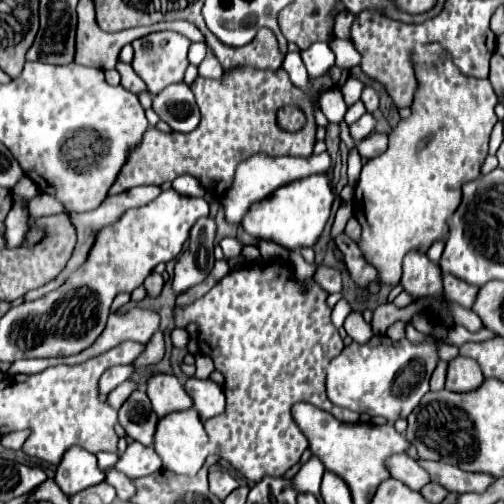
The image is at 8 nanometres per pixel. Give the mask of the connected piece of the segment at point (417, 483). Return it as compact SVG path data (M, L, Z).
M396 455L388 459L388 469L392 473L394 479L402 481L404 485L408 485L414 491L420 491L422 485L426 485L430 481L428 473L408 455Z

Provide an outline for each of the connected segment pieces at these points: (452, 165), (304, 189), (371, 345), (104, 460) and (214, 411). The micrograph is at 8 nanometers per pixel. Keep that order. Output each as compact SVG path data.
M432 43L416 49L412 53L412 67L418 81L418 89L410 105L412 115L408 119L400 119L400 123L388 133L388 149L376 159L364 163L354 195L354 215L362 225L358 247L364 253L364 259L376 267L380 281L386 285L400 283L402 259L408 251L420 249L420 253L426 253L434 241L448 237L448 219L460 205L460 189L464 183L474 181L480 175L480 167L488 155L490 131L498 121L494 113L498 99L490 81L472 79L460 73L448 53L444 53L442 45Z
M326 173L302 177L298 181L278 187L268 199L252 203L250 209L246 211L246 215L242 217L240 225L252 237L274 241L292 251L302 245L314 247L314 243L318 241L318 237L330 217L332 201L334 201L334 193L328 185Z
M374 335L368 343L352 343L326 369L326 395L334 405L356 413L380 415L388 423L406 419L420 399L428 393L428 379L436 367L438 353L434 343L412 345L408 339L392 341L386 335Z
M100 451L96 457L98 457L98 467L102 471L106 471L112 465L116 465L116 461L118 461L118 455L116 453L108 453L108 451Z
M190 377L184 385L186 393L192 397L194 409L198 411L200 419L206 421L210 417L216 417L222 413L222 407L226 405L226 397L220 385L216 385L210 379L198 379Z

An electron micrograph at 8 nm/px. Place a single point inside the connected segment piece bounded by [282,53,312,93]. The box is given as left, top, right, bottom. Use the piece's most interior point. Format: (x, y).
(293, 64)

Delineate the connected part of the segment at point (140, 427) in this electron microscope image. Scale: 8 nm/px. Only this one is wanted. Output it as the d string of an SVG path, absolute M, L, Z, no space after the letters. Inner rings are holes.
M136 389L118 409L118 423L134 441L140 441L142 445L152 445L156 421L158 415L152 411L148 395L140 389Z

